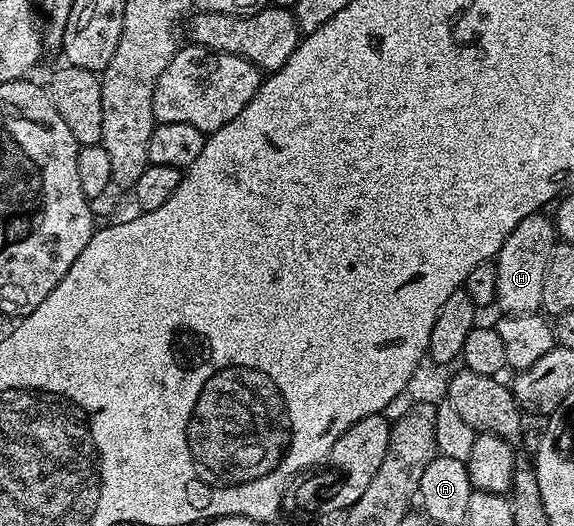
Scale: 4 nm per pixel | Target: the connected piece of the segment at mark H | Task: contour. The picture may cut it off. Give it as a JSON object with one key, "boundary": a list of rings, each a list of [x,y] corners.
{"boundary":[[[535,214],[524,218],[504,242],[496,257],[496,301],[503,313],[512,316],[534,314],[541,309],[544,298],[544,278],[554,253],[556,233],[551,217]]]}

